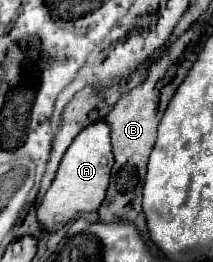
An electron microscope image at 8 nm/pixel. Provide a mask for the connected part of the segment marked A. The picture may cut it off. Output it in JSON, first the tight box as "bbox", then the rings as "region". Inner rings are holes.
{"bbox":[38,121,114,231],"region":[[[96,121],[84,127],[64,153],[56,177],[50,189],[46,191],[42,203],[38,205],[38,221],[44,225],[44,229],[46,231],[62,229],[68,221],[72,221],[72,215],[96,211],[106,197],[112,163],[114,155],[110,147],[110,125],[106,121]]]}

